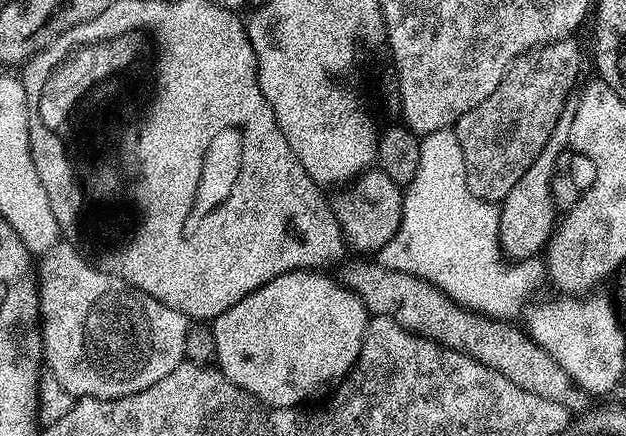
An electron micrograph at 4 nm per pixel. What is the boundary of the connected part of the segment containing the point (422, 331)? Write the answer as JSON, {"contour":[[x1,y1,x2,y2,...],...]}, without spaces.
{"contour":[[349,258,340,265,339,279,360,298,373,316,391,318,391,322,399,322,399,326,409,332,434,340,444,348,467,354,483,362,483,366,499,370,499,374,511,378,515,386,531,390,531,394,539,394,539,398,559,402,570,413,584,414,590,411,589,393,584,392,573,381,571,374,567,374,567,370,563,370,563,366,559,366,559,362,555,362,555,358,551,358,520,327,515,328,514,323,494,320,492,316,456,304,448,294,422,276,385,268,369,258,353,259,357,260]]}

